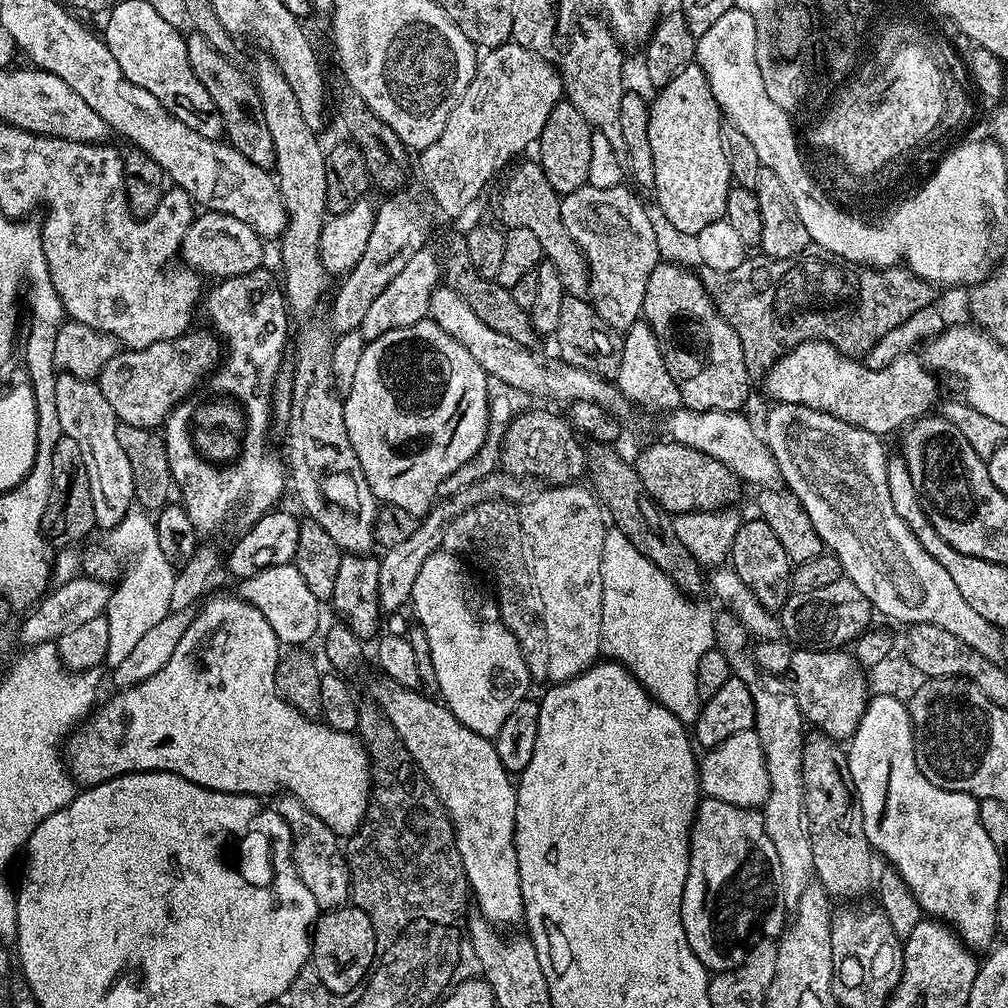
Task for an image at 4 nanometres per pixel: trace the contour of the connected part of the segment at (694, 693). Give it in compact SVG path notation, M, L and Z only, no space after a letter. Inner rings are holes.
M612 526L604 533L602 546L602 630L600 646L603 655L609 661L621 664L635 676L637 682L649 694L685 726L695 725L700 713L701 698L698 694L698 658L706 654L716 644L716 622L714 612L708 608L699 608L697 601L685 596L683 590L674 586L674 582L662 570L646 558L622 534L620 529Z

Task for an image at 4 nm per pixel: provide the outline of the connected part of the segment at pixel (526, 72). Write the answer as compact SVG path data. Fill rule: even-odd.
M515 42L499 44L497 48L489 48L479 57L476 73L466 86L466 94L450 110L450 118L446 118L446 126L442 126L442 134L438 134L438 142L430 142L419 153L420 161L415 161L414 172L420 175L428 196L448 216L460 216L480 196L480 191L487 186L492 174L499 170L511 156L539 141L542 126L546 126L546 118L550 118L550 110L559 104L564 94L562 78L558 69L546 62L534 50L526 50L526 46Z

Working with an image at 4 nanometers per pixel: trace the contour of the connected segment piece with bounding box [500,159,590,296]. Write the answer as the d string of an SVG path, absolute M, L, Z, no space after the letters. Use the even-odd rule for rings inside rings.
M535 159L520 164L504 180L500 188L500 216L508 228L529 228L542 246L544 259L550 261L554 270L558 270L558 278L562 278L562 286L569 296L584 296L588 292L590 265L584 252L570 238L570 234L562 226L560 217L561 193L556 192L546 182L546 174L540 169Z

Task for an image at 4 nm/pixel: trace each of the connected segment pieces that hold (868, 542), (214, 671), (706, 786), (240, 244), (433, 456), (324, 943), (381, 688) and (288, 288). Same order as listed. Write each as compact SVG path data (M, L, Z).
M773 403L773 408L769 410L768 417L764 420L764 428L762 424L762 435L767 443L768 449L772 451L773 458L776 459L777 466L780 468L779 479L796 495L798 500L802 502L802 506L806 510L806 514L810 514L810 522L814 526L814 530L818 530L818 538L822 538L825 549L831 555L838 558L840 563L840 571L850 582L854 582L854 586L858 586L858 590L862 590L862 594L866 594L866 598L872 604L873 609L877 613L880 612L884 616L889 616L892 620L897 620L903 626L911 626L914 624L933 624L934 626L942 626L942 630L950 630L950 634L954 634L954 638L962 638L962 642L966 642L966 646L970 646L974 650L978 650L978 654L982 654L986 658L997 662L1003 661L1004 656L1004 640L1001 629L995 624L986 622L986 618L982 618L982 614L977 614L966 602L966 598L962 598L958 586L954 586L954 582L950 579L950 574L946 574L946 570L940 563L934 562L934 558L930 558L930 554L926 554L926 550L922 550L922 542L918 542L918 538L914 538L914 534L910 530L910 526L906 526L906 522L902 522L902 517L898 515L898 510L894 510L894 501L890 498L890 486L886 486L886 466L888 465L888 456L884 452L885 442L879 435L868 433L858 426L848 425L844 421L840 421L836 417L832 417L828 413L822 413L818 410L807 408L804 405Z
M236 594L216 596L213 600L207 600L203 601L204 609L193 615L190 626L182 634L178 647L174 649L174 654L170 657L170 662L166 662L166 666L162 666L162 670L158 670L150 678L133 684L130 688L119 689L115 693L117 696L109 698L108 704L102 705L103 703L101 703L99 705L101 708L100 713L98 713L99 708L95 713L96 720L89 719L71 737L73 740L72 745L70 745L71 740L67 745L68 752L66 748L66 764L70 769L72 779L76 781L77 785L91 786L112 780L116 776L129 776L132 772L173 772L198 786L206 786L210 790L219 792L245 792L248 796L263 798L267 792L277 791L276 793L279 793L283 790L287 795L297 796L313 814L322 818L322 822L326 822L326 826L330 826L330 830L336 832L337 837L353 836L364 823L364 815L368 809L368 794L372 790L368 752L360 741L359 735L351 732L339 732L338 729L331 728L330 725L319 719L304 715L277 692L276 663L280 657L282 645L280 639L274 634L274 630L270 630L270 622L266 622L266 618L262 618L262 614L258 614L258 610L254 606L250 606Z
M752 728L742 730L738 734L730 734L730 738L726 738L718 747L707 749L699 757L698 763L700 790L707 799L759 809L772 793L762 742Z
M201 211L193 219L188 233L183 236L180 244L180 256L183 263L194 268L207 277L224 279L236 277L238 274L248 274L263 265L265 241L256 231L250 230L246 222L238 222L233 216L223 216L221 212Z
M431 318L414 322L414 326L386 330L386 334L365 343L354 382L343 397L344 417L350 446L354 446L358 462L362 462L366 482L377 501L402 507L419 518L436 504L438 486L458 470L463 457L460 455L468 452L469 457L476 456L486 438L489 379L482 366L470 358L470 350L450 338Z
M345 906L343 908L329 908L319 913L320 917L315 917L312 933L312 955L310 957L311 967L314 975L323 984L324 989L334 994L346 994L357 990L364 983L365 977L372 970L376 962L376 931L370 922L368 913L355 906Z
M387 678L379 679L372 684L371 699L394 726L394 730L398 730L406 750L410 750L412 761L428 779L428 784L436 791L437 798L444 803L448 817L452 820L452 828L456 831L458 854L462 854L462 866L466 870L471 897L475 907L476 904L480 907L477 908L479 915L497 926L516 923L519 925L524 918L524 903L516 853L516 784L502 766L502 758L498 758L495 743L489 737L474 734L470 726L462 726L462 722L454 718L447 704L437 702L416 688L404 688L398 682Z
M260 54L257 58L254 83L262 102L262 114L266 114L266 127L270 130L270 138L274 138L274 175L288 211L284 235L278 240L280 260L284 263L282 287L293 313L310 312L319 302L329 280L318 250L322 226L329 215L326 206L326 148L320 145L318 133L306 126L298 98L294 98L294 90L290 90L290 82L286 82L286 74L282 74L271 56Z

